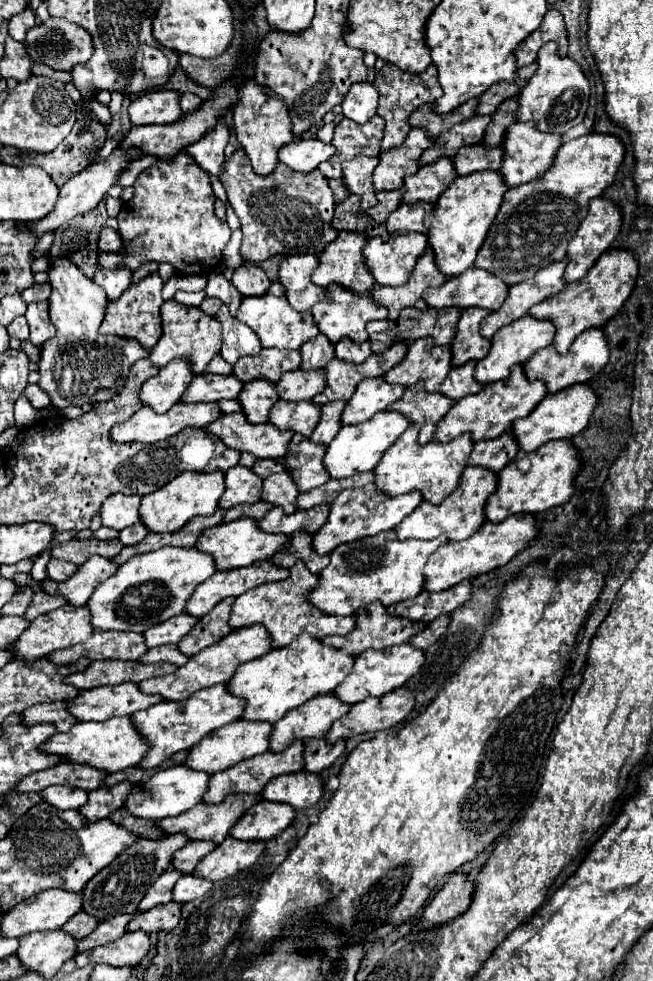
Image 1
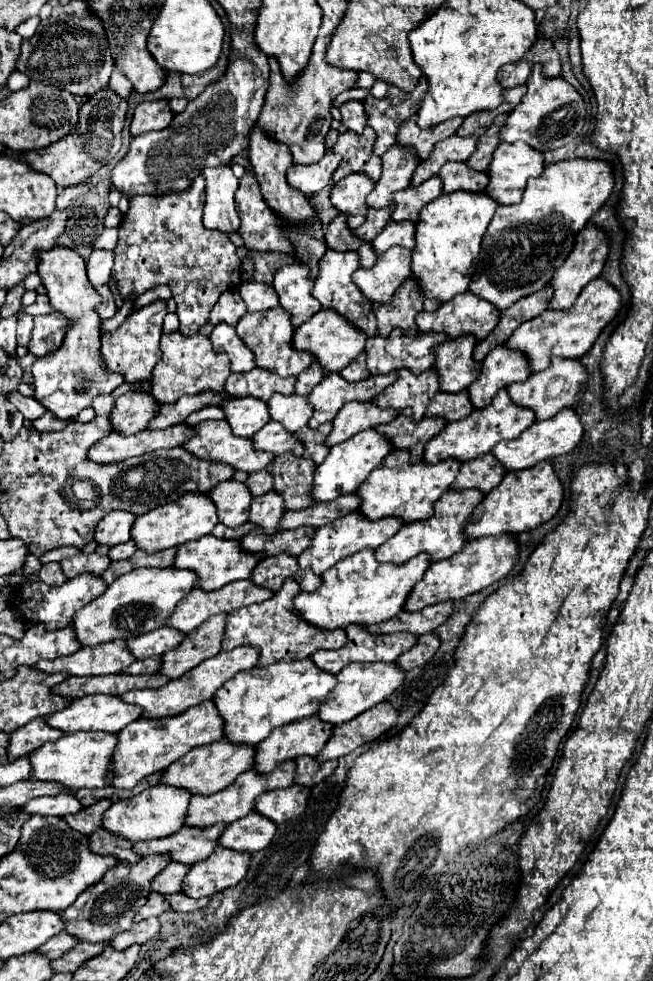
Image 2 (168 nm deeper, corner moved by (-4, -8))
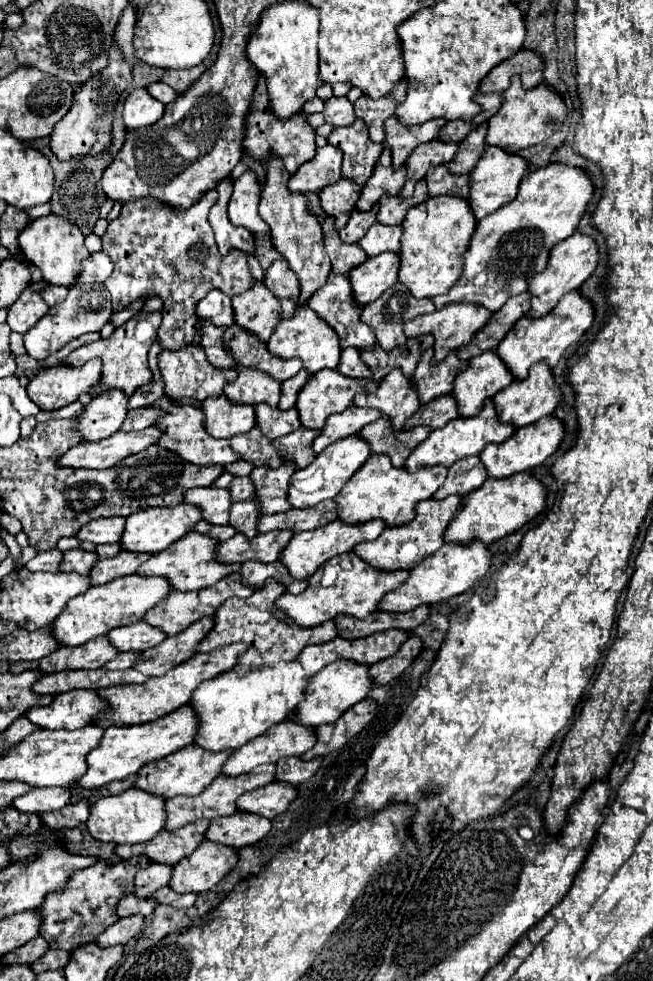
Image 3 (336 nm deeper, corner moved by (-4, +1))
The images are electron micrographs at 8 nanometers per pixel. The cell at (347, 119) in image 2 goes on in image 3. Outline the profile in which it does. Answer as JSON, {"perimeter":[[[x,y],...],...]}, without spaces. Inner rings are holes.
{"perimeter":[[[330,97],[324,107],[326,123],[332,123],[334,127],[348,127],[356,119],[354,105],[348,101],[348,97]]]}

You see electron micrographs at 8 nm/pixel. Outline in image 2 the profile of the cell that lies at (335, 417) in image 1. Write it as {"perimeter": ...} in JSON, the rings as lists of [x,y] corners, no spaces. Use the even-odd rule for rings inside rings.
{"perimeter":[[[324,424],[324,426],[320,426],[316,432],[314,430],[310,430],[308,426],[304,426],[302,430],[298,430],[294,436],[304,444],[304,456],[306,458],[310,458],[310,460],[314,460],[316,462],[316,466],[320,464],[320,462],[324,462],[324,458],[326,458],[326,454],[328,454],[328,448],[324,446],[324,438],[328,436],[328,432],[330,432],[330,424]]]}

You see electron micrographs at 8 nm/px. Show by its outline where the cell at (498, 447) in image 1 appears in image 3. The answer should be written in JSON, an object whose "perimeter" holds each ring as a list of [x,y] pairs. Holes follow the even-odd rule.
{"perimeter":[[[478,455],[464,457],[450,467],[444,485],[434,493],[434,497],[444,499],[454,493],[466,495],[478,489],[486,479],[488,479],[488,473],[484,473],[484,465],[480,465],[480,457]]]}

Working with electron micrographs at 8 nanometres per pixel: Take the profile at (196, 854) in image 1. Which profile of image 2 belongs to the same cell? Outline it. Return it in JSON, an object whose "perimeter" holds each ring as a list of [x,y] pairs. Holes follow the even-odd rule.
{"perimeter":[[[170,862],[160,874],[154,876],[154,880],[150,882],[150,890],[156,894],[162,894],[162,896],[180,892],[186,870],[190,870],[190,866],[184,866],[180,862]]]}

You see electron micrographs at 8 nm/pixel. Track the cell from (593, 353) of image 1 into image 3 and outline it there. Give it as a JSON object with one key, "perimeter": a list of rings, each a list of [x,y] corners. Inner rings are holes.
{"perimeter":[[[538,361],[536,365],[532,365],[530,375],[524,381],[512,381],[504,391],[496,393],[494,403],[496,403],[496,411],[498,411],[500,421],[514,423],[518,429],[518,427],[538,421],[546,415],[552,415],[554,409],[562,401],[562,391],[552,391],[552,385],[554,385],[554,373],[552,373],[550,365],[546,365],[546,361]]]}

